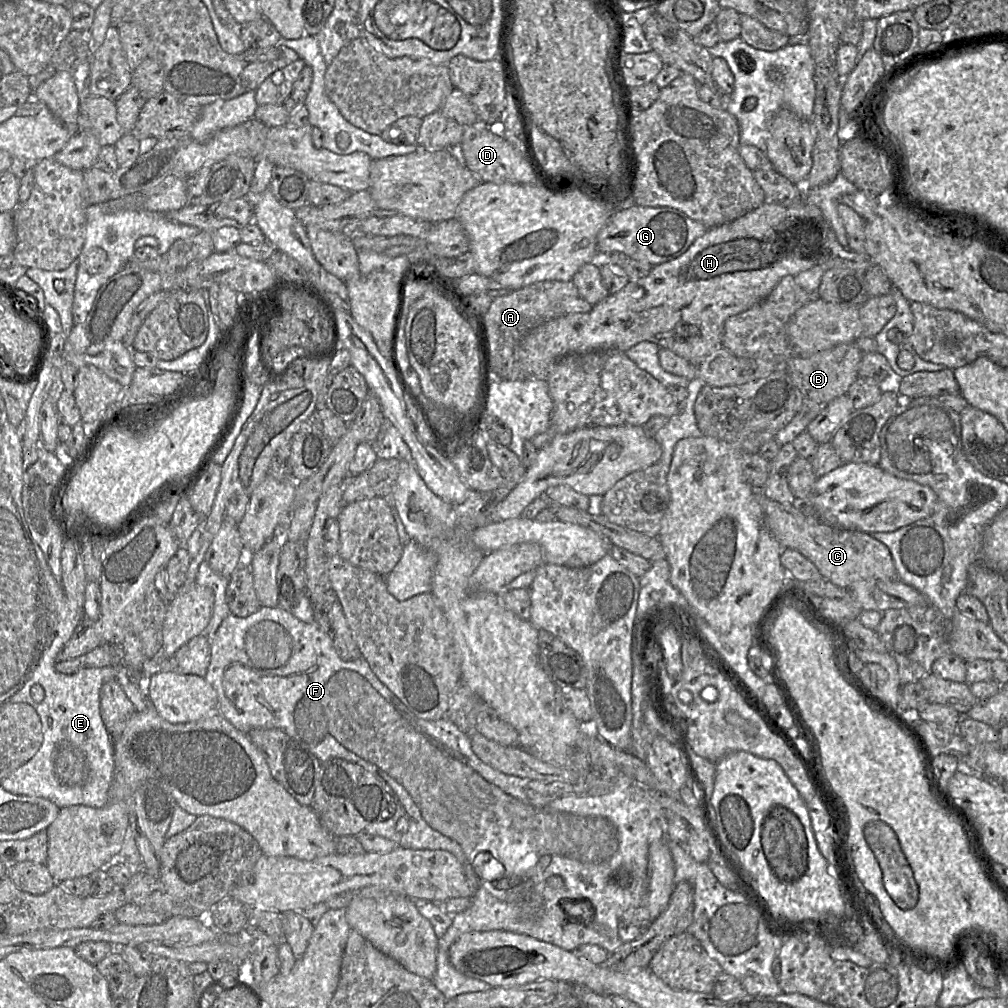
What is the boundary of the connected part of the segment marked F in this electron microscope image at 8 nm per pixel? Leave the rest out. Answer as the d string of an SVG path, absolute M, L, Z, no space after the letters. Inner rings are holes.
M260 607L258 611L247 617L238 617L230 613L221 622L211 639L201 633L179 648L176 651L176 658L178 661L178 671L176 672L204 677L216 690L218 695L219 713L239 731L248 734L254 728L280 729L291 738L304 744L305 747L321 762L333 758L340 758L362 766L365 770L373 773L375 776L378 776L378 770L393 776L408 790L413 798L413 802L419 808L419 811L428 826L456 841L461 846L464 854L472 856L471 862L473 869L480 878L495 884L501 879L509 880L507 888L499 889L495 885L497 890L505 891L507 892L507 895L509 895L507 901L503 901L485 890L481 886L481 881L479 879L479 886L470 899L470 906L463 912L454 915L451 926L447 929L445 934L439 938L436 971L431 980L447 1000L464 993L487 991L492 987L486 982L461 974L450 963L449 948L465 933L504 930L525 934L540 941L554 944L568 951L576 950L581 945L594 944L602 947L609 954L614 953L623 944L618 935L619 920L623 913L628 909L645 906L645 897L647 896L649 887L649 848L653 842L663 840L661 821L657 819L658 801L652 797L651 793L653 792L650 788L625 775L618 768L591 768L589 772L585 774L583 781L577 782L575 789L569 791L569 796L561 796L560 798L553 799L548 802L545 807L534 807L511 797L495 785L487 782L464 762L434 746L419 730L411 726L409 723L409 714L411 712L399 698L377 678L365 659L359 658L352 661L343 660L338 655L332 639L325 634L316 623L305 623L295 617L290 611L281 607ZM572 902L581 902L582 910L589 913L589 916L582 917L574 915L569 909L569 904Z

